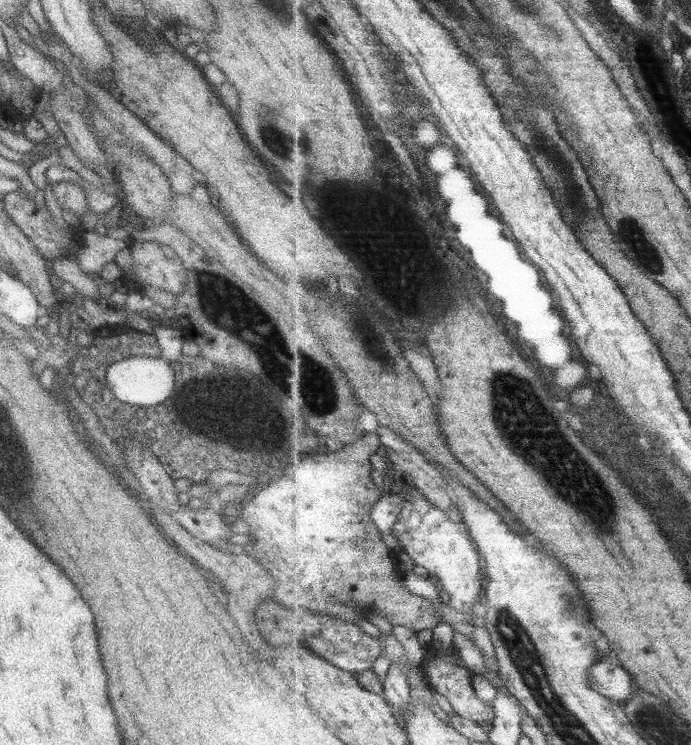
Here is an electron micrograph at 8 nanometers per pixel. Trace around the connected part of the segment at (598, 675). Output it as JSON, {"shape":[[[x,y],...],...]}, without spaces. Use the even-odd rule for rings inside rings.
{"shape":[[[601,659],[590,668],[590,685],[615,703],[624,705],[632,697],[636,689],[633,680],[621,664],[613,665]]]}

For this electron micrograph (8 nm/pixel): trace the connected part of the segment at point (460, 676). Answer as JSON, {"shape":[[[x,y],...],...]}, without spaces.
{"shape":[[[429,643],[425,646],[425,660],[422,670],[426,677],[428,684],[431,684],[433,689],[439,694],[444,696],[449,705],[451,706],[454,713],[467,718],[467,720],[473,720],[473,722],[481,723],[489,720],[490,722],[495,722],[495,706],[493,704],[483,704],[477,696],[475,696],[475,690],[471,685],[471,676],[473,673],[467,669],[466,666],[462,665],[461,659],[456,654],[454,645],[451,645],[451,651],[448,651],[448,654],[452,655],[448,659],[449,661],[445,662],[439,657],[435,657],[435,650],[431,647],[432,643]]]}

